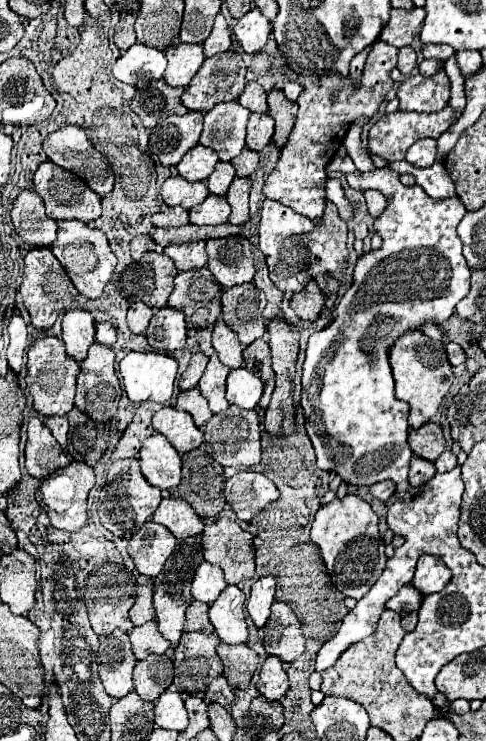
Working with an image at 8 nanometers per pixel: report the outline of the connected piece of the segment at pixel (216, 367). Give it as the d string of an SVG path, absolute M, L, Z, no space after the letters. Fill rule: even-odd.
M216 354L210 356L208 360L208 366L198 382L198 388L202 390L204 398L210 402L210 410L212 412L224 412L230 404L226 400L226 394L224 394L224 386L226 386L226 378L230 374L230 368L226 368Z

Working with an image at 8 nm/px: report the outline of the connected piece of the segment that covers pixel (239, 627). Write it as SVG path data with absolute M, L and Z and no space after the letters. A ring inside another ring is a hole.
M228 586L210 606L210 622L216 628L216 636L226 644L244 644L248 640L244 600L244 592L238 586Z

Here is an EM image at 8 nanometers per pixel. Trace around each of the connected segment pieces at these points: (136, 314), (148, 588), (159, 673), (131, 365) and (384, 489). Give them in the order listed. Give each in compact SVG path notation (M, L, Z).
M134 302L128 308L128 326L134 334L142 334L148 328L148 322L152 318L152 308L146 306L144 302Z
M138 578L138 594L136 594L136 602L130 610L130 620L134 622L134 626L140 626L148 620L156 618L156 610L152 606L152 578Z
M152 654L134 666L134 690L142 700L154 702L174 678L172 660L166 654Z
M130 352L120 360L124 390L132 402L168 402L176 372L176 358L160 352Z
M392 480L376 482L376 484L368 486L368 490L370 490L370 494L372 494L374 498L378 498L378 500L386 502L386 500L390 500L390 498L392 498L392 494L394 494L394 482L392 482Z

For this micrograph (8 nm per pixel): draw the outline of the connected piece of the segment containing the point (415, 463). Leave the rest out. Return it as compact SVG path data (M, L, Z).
M412 456L410 460L410 474L408 474L408 480L412 486L418 486L422 482L428 482L432 476L436 474L436 468L432 462L420 458L420 456Z

